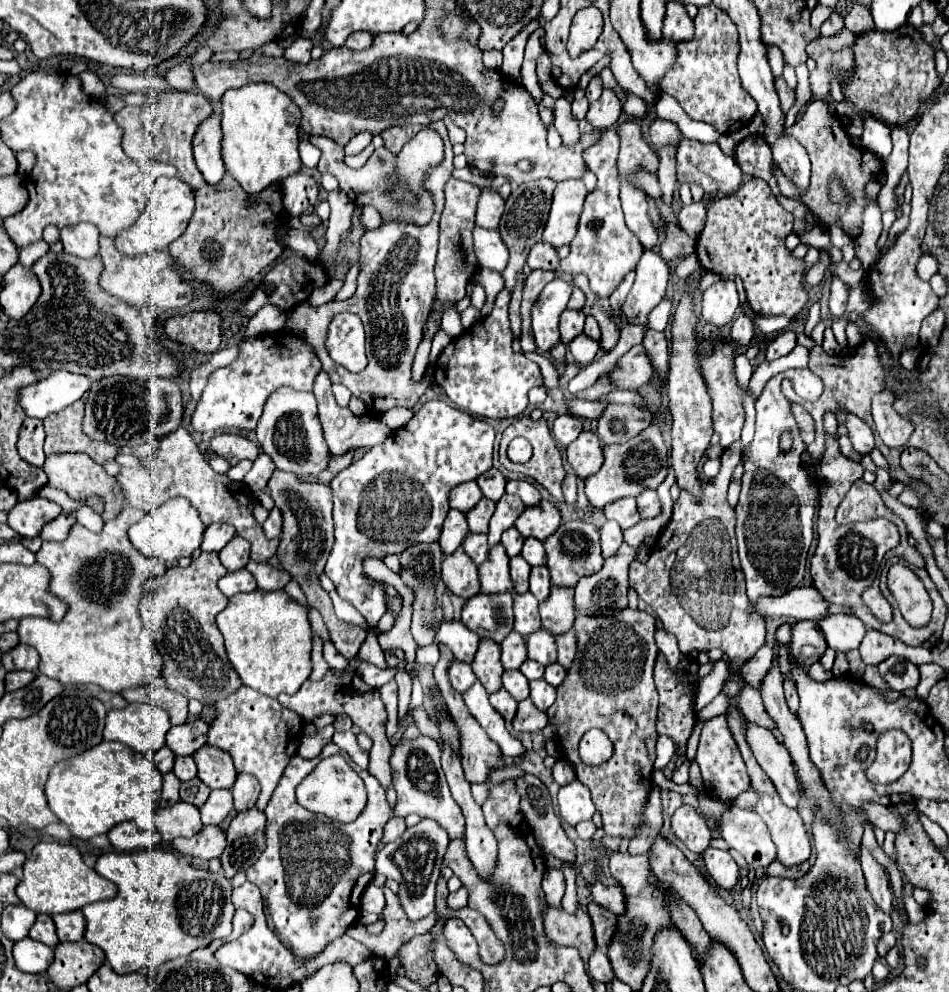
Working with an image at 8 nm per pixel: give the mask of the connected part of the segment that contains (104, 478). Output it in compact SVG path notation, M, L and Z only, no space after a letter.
M51 454L51 456L47 456L43 470L49 478L49 486L65 490L73 500L85 502L85 496L101 496L105 500L103 520L113 520L123 510L123 506L121 506L123 502L119 502L113 492L113 488L117 484L115 478L109 476L101 468L101 464L93 464L93 460L89 460L89 456L85 456L85 454Z

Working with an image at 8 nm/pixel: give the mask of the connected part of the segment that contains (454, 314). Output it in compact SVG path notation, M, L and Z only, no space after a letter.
M451 308L451 312L447 312L447 332L449 332L453 338L457 338L457 334L463 332L461 314L459 314L455 308Z

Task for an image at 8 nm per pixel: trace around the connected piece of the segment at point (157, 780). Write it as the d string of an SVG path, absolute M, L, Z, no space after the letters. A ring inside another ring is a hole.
M103 740L97 748L91 748L81 756L59 762L51 770L51 776L47 782L47 802L53 814L73 832L73 836L89 840L97 834L107 834L115 824L133 820L139 812L155 810L161 798L161 782L163 782L163 776L151 760L133 752L127 744Z

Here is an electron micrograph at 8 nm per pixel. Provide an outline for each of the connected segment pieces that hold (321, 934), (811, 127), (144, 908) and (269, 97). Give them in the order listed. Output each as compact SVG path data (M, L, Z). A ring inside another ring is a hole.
M295 754L291 758L289 766L285 768L285 772L283 772L267 808L265 808L267 848L261 854L261 858L257 860L257 864L247 870L247 880L253 882L261 890L261 896L265 898L267 924L279 936L279 940L295 954L297 962L305 962L305 960L311 960L313 956L321 954L331 940L341 938L347 932L347 928L355 924L355 920L359 916L361 894L367 888L367 884L373 880L373 874L375 874L377 844L383 838L383 828L385 828L387 820L393 816L393 808L389 806L389 802L385 798L385 790L377 784L377 780L367 770L359 768L357 764L353 764L353 768L363 778L363 782L367 786L369 800L367 800L367 808L361 812L361 816L355 822L343 824L343 822L325 820L325 816L319 816L319 814L313 814L313 812L301 808L295 800L295 788L317 764L319 764L319 756L313 760L305 760L299 754ZM295 822L301 824L303 836L295 836ZM311 822L315 826L329 826L329 830L331 830L329 836L313 836Z
M813 100L805 108L805 114L791 128L787 128L787 134L797 138L807 148L811 164L813 164L813 174L811 174L809 190L803 196L799 196L797 188L793 188L793 184L789 184L789 180L785 180L785 176L781 176L779 168L775 168L773 174L777 176L781 192L785 196L793 196L799 202L807 204L819 218L821 218L821 214L833 214L835 216L835 224L839 224L841 228L851 228L851 226L861 224L861 212L867 206L867 200L863 196L863 188L865 188L867 182L877 180L877 176L881 174L881 170L883 170L881 160L875 154L871 154L869 150L861 150L857 146L851 146L847 132L841 128L841 122L833 114L827 112L827 102L825 100ZM833 178L839 178L839 182L845 184L845 188L849 192L853 192L853 202L849 206L847 204L841 206L841 204L831 202L831 198L829 198L829 182Z
M163 850L103 854L97 860L95 870L103 878L117 884L119 892L113 900L95 902L81 910L85 916L85 940L99 946L105 952L107 962L117 974L155 973L161 964L175 960L179 956L189 956L197 948L205 948L213 940L227 938L231 934L231 920L235 914L235 906L231 902L233 886L223 876L223 872L211 874L209 870L197 870L187 860Z
M247 84L237 90L227 90L223 96L223 160L227 172L241 184L241 188L255 196L271 184L281 184L301 168L299 146L299 118L301 112L273 84Z

